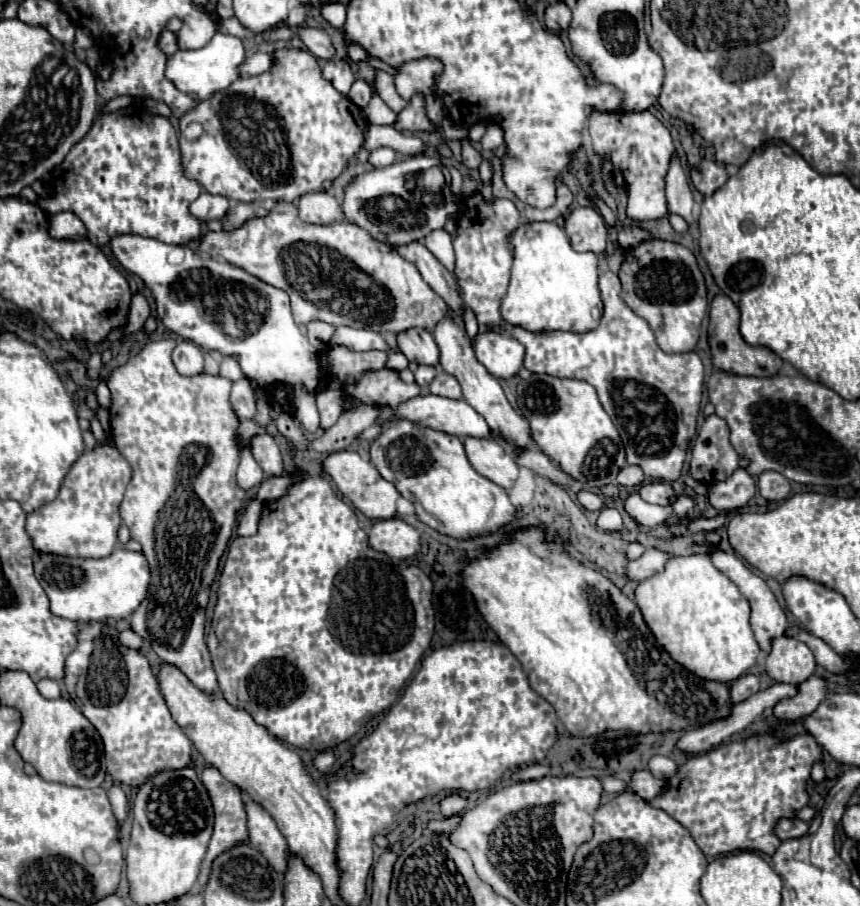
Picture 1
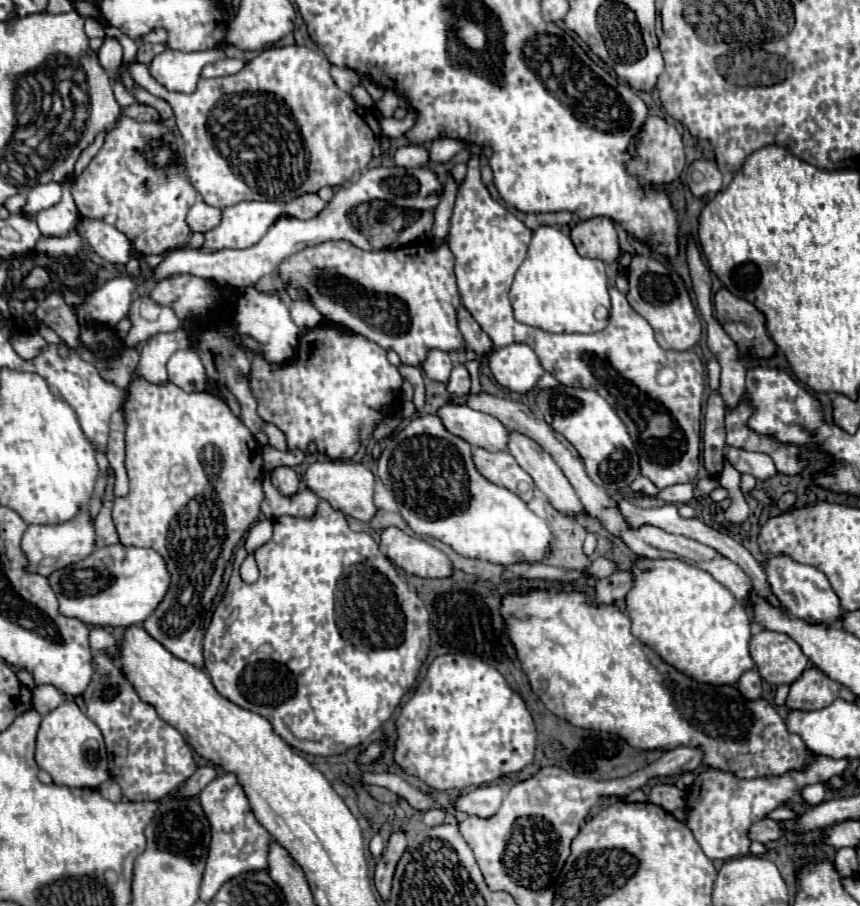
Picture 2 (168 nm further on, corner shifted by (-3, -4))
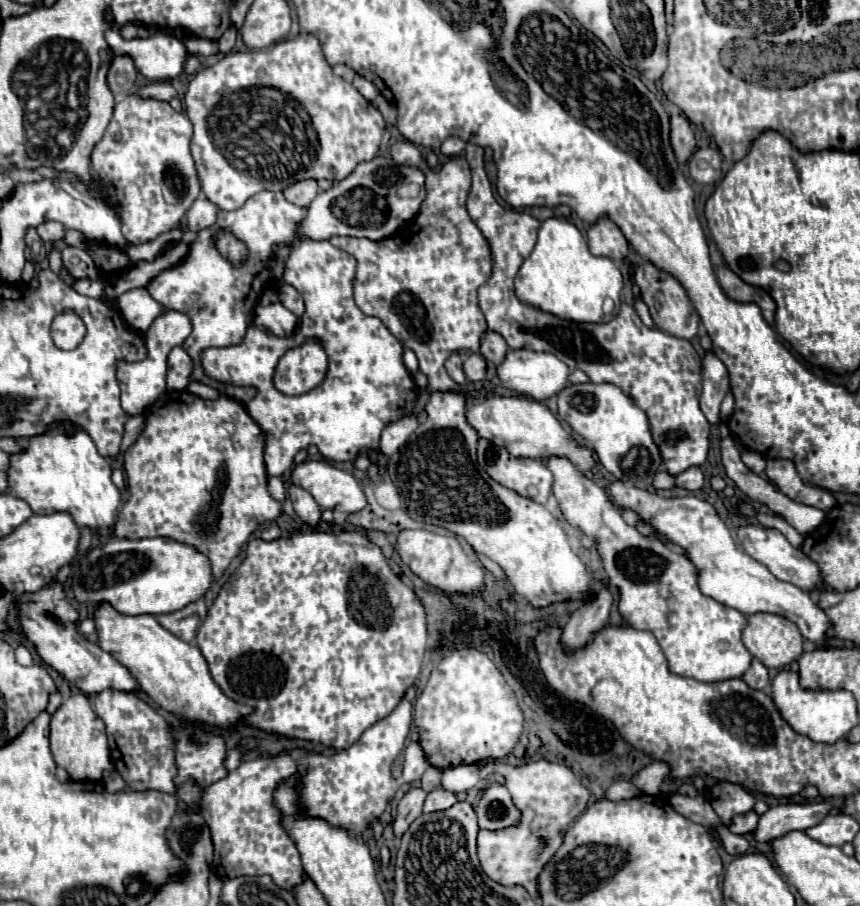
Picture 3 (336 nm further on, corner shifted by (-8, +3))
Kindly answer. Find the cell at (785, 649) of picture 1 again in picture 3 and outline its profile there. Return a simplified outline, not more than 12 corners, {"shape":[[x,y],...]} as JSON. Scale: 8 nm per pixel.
{"shape":[[753,614],[743,644],[767,668],[803,654],[799,628],[777,614]]}

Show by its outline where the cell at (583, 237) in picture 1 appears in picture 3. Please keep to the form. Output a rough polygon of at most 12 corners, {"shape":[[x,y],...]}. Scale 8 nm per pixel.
{"shape":[[601,216],[587,242],[595,256],[623,260],[629,242],[615,222]]}

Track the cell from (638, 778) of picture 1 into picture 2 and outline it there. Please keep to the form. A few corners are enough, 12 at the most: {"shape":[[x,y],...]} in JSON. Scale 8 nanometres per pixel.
{"shape":[[654,785],[648,801],[672,813],[686,805],[676,785]]}

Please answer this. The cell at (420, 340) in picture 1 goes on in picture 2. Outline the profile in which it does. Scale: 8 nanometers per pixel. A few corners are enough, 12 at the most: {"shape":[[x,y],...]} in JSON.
{"shape":[[430,351],[424,373],[430,379],[448,383],[452,367],[450,355]]}

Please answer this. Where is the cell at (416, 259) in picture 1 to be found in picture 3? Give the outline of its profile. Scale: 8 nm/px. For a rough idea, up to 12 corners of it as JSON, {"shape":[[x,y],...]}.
{"shape":[[493,330],[483,334],[481,354],[499,364],[507,342]]}

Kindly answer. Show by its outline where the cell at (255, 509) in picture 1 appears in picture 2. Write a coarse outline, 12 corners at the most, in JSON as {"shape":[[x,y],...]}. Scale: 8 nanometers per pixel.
{"shape":[[262,519],[246,535],[252,553],[272,537],[272,521]]}

